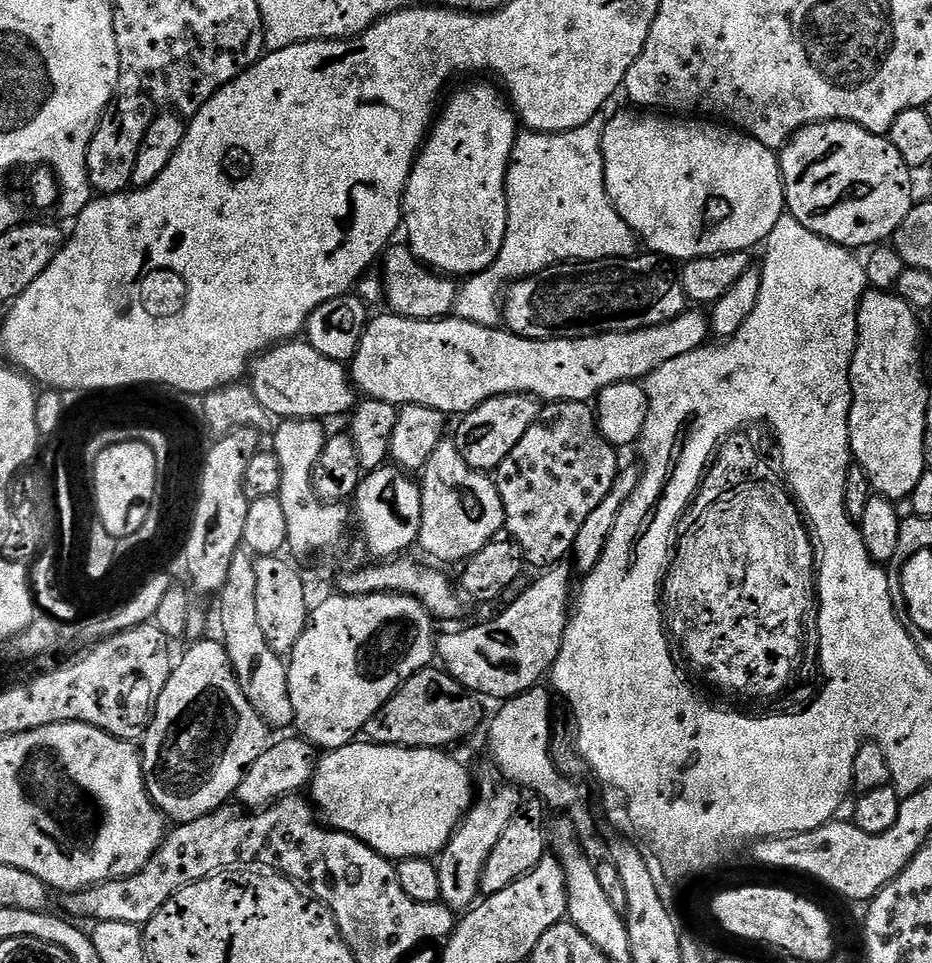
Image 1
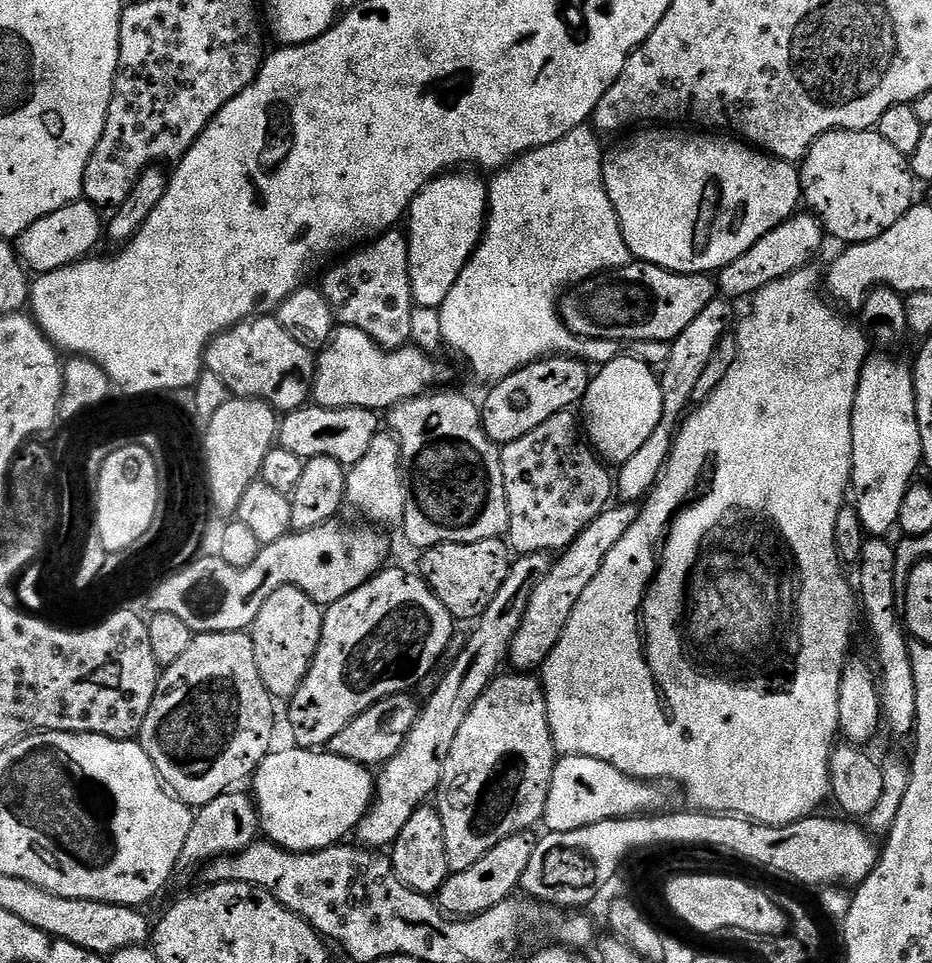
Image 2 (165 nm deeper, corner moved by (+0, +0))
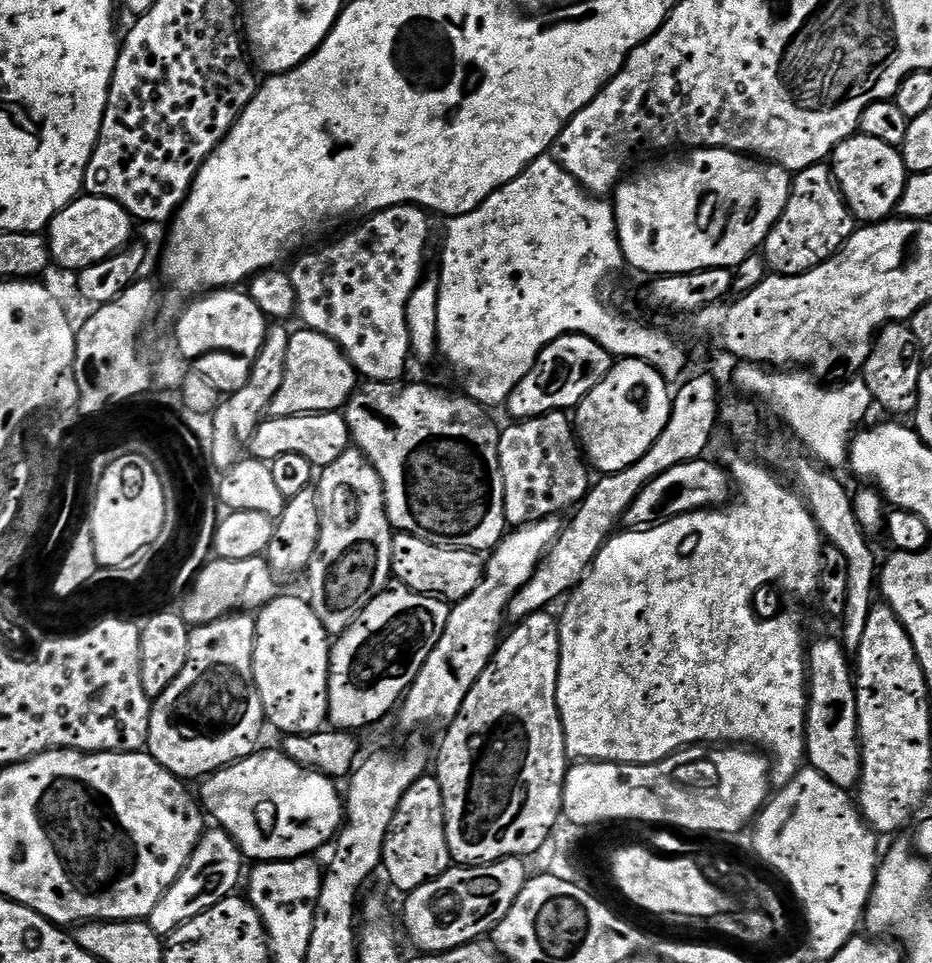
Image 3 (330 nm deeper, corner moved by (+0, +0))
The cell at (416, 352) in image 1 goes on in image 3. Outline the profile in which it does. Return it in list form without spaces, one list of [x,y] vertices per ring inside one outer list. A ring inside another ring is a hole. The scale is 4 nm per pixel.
[[[311,330],[293,331],[288,342],[286,354],[286,378],[282,378],[282,387],[270,402],[268,416],[286,418],[287,416],[305,416],[311,412],[339,412],[358,391],[358,373],[356,367],[326,334]]]

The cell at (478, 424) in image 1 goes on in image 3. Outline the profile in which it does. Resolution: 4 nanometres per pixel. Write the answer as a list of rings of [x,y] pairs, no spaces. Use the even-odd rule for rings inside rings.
[[[569,334],[558,338],[550,346],[542,350],[540,359],[535,366],[518,382],[514,394],[510,394],[506,411],[512,415],[513,421],[529,420],[547,412],[568,412],[574,410],[606,378],[606,374],[614,363],[614,357],[609,354],[603,345],[589,336]]]

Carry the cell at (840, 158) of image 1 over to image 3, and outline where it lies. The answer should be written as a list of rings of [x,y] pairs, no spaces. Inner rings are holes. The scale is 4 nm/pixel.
[[[863,134],[842,141],[830,157],[830,167],[836,184],[840,187],[840,193],[852,209],[853,217],[860,222],[889,219],[896,212],[898,202],[904,197],[906,182],[910,179],[900,148],[878,142],[878,138]]]

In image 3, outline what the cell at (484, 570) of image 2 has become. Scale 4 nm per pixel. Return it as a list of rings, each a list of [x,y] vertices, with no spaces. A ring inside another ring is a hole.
[[[396,532],[392,537],[392,575],[397,585],[418,594],[439,596],[448,602],[466,598],[484,577],[485,557],[469,548],[454,548],[412,532]]]

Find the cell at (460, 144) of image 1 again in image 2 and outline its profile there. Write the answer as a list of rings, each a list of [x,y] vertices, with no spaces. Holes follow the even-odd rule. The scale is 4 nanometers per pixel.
[[[452,170],[441,174],[425,184],[406,213],[406,235],[408,237],[408,269],[410,270],[410,290],[412,303],[417,309],[432,308],[438,310],[446,302],[458,274],[468,265],[468,260],[476,253],[480,238],[484,234],[484,225],[488,214],[488,184],[478,177],[471,176],[468,170]]]

